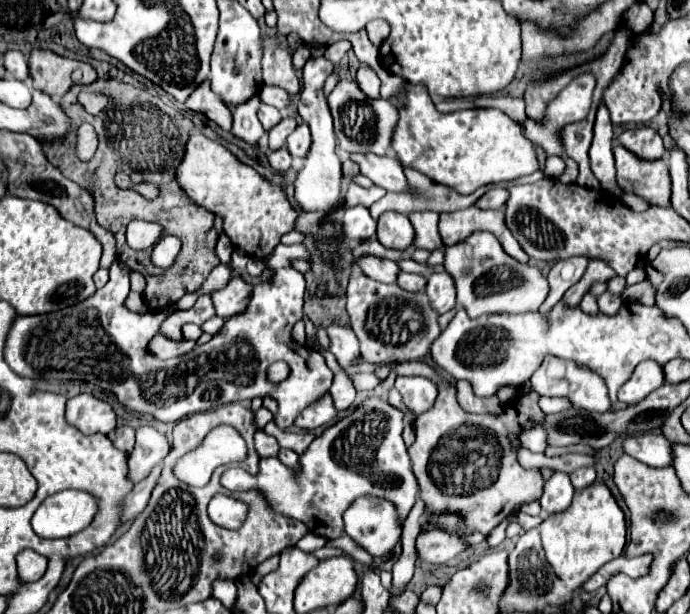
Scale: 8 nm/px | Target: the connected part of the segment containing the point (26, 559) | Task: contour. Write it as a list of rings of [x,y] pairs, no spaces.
[[[31,549],[21,551],[16,557],[16,562],[21,583],[39,581],[47,571],[47,559]]]

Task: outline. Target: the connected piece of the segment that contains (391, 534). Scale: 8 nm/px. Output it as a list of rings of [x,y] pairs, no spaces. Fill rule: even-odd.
[[[379,497],[355,499],[351,503],[351,507],[343,515],[343,525],[345,525],[345,533],[357,545],[361,545],[371,557],[385,557],[385,555],[389,555],[395,549],[395,545],[399,543],[399,539],[401,539],[401,523],[399,523],[397,507],[391,501],[379,499]]]

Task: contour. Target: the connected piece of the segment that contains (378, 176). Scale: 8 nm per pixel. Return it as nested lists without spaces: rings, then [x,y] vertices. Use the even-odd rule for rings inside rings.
[[[351,153],[351,161],[355,161],[365,177],[369,177],[375,185],[387,191],[405,191],[407,181],[403,175],[403,167],[395,157],[375,155],[375,153]]]

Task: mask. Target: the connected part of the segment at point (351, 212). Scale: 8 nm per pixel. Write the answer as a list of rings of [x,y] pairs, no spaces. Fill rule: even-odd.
[[[359,205],[359,207],[345,209],[345,213],[343,213],[343,229],[345,229],[347,241],[371,239],[371,237],[375,237],[375,227],[377,227],[377,223],[369,215],[367,207]]]

